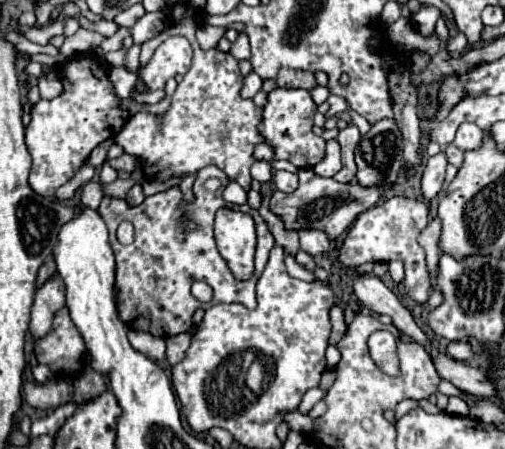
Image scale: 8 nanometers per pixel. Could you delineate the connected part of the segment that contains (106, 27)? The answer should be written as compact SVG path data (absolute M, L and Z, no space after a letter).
M80 17L78 19L80 26L86 26L86 29L101 33L103 37L111 37L119 29L119 25L115 21L101 21L98 23L91 23L88 19Z

